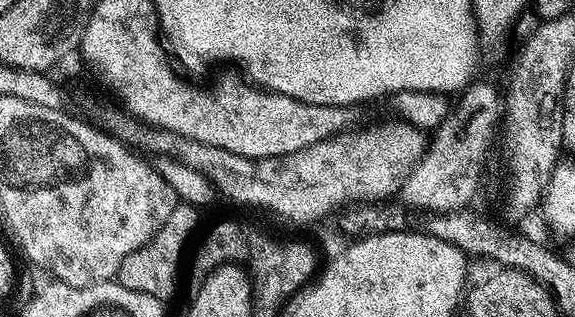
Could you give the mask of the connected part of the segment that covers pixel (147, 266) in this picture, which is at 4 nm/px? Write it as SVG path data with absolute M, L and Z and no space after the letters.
M177 202L170 217L159 227L138 249L134 249L116 270L114 279L126 289L134 289L134 293L150 293L155 299L168 301L176 291L176 278L180 275L180 258L184 255L184 246L188 238L196 231L200 223L201 212L191 203Z

